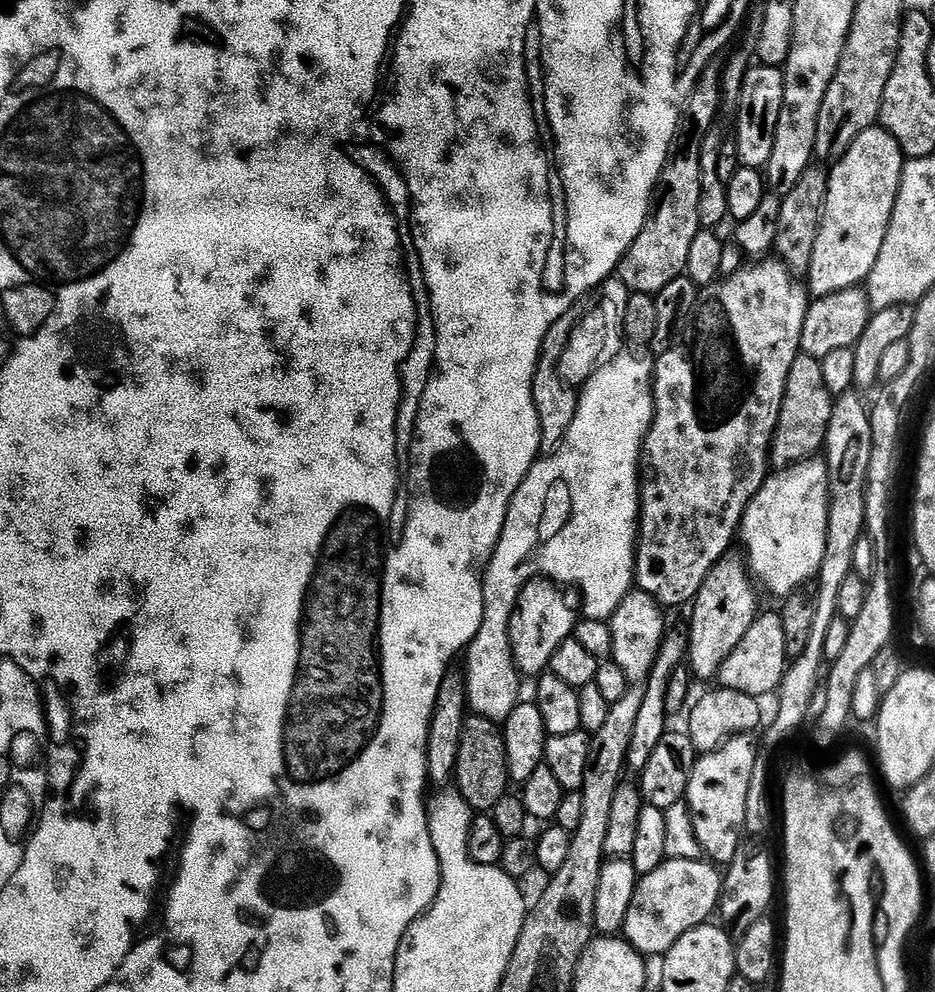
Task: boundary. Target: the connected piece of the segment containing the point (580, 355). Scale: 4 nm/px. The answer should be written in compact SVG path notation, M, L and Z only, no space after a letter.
M609 278L600 285L595 296L596 301L588 309L585 307L580 319L576 321L566 342L566 350L562 350L562 358L556 367L561 385L573 390L583 386L595 374L596 369L617 351L616 343L624 336L624 315L628 312L630 299L627 286L618 278Z

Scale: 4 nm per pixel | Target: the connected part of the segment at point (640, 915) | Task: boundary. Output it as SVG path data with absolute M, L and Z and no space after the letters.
M704 858L667 859L658 870L639 877L634 898L626 910L623 939L645 958L663 957L664 953L690 930L713 919L720 903L722 872L715 863Z

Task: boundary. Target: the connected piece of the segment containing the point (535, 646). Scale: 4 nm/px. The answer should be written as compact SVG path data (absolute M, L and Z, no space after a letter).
M533 578L522 586L520 596L508 617L508 646L510 660L521 677L536 678L551 665L554 650L573 635L578 621L578 612L568 605L565 589L554 580Z

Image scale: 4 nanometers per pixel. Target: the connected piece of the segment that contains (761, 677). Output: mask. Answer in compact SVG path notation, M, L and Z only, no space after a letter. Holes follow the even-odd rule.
M773 610L757 615L750 630L738 642L738 646L722 662L718 673L719 687L730 690L742 690L742 694L750 694L764 698L767 692L775 693L784 681L786 671L786 633L782 631L782 618L779 611ZM785 660L785 662L784 662Z

